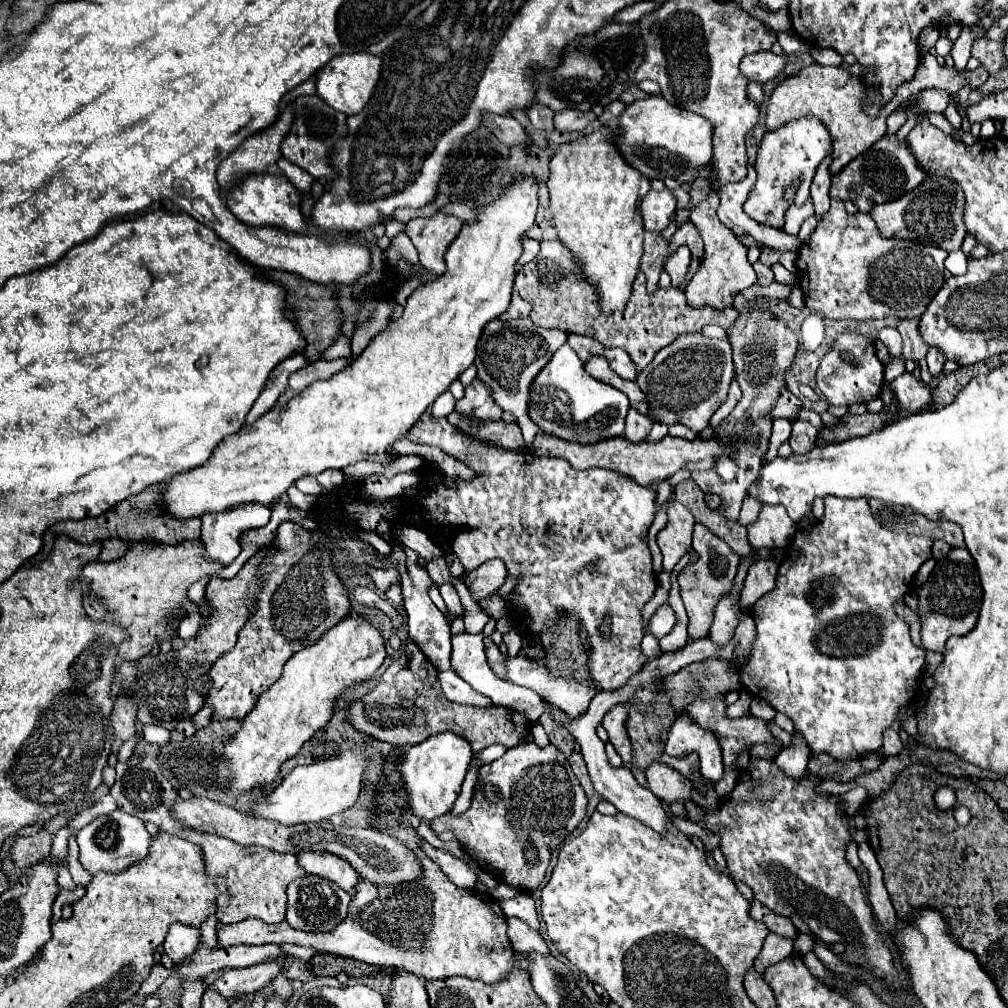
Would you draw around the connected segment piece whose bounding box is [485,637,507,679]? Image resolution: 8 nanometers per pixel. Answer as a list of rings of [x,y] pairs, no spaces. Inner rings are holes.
[[[485,637],[485,653],[487,653],[487,661],[489,661],[489,667],[493,669],[493,673],[497,673],[499,677],[505,679],[505,655],[499,651],[499,647],[489,639]]]

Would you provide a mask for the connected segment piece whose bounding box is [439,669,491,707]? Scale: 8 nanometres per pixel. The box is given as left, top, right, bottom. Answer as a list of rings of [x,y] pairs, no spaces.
[[[443,671],[439,673],[441,689],[445,697],[453,703],[463,703],[463,705],[475,705],[475,707],[489,707],[491,699],[485,699],[485,695],[477,693],[469,683],[465,683],[455,671]]]

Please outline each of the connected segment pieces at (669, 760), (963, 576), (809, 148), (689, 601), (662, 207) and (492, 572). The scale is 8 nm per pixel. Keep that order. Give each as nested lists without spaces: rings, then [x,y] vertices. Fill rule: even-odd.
[[[666,753],[661,756],[661,762],[666,763],[670,767],[676,769],[684,777],[692,780],[694,777],[695,763],[699,762],[699,756],[696,753],[691,753],[683,759],[670,757]]]
[[[953,547],[949,555],[937,561],[925,585],[917,589],[919,619],[921,619],[921,645],[929,651],[943,651],[951,635],[967,635],[979,617],[983,589],[979,583],[977,567],[965,547]]]
[[[817,117],[793,119],[791,123],[785,123],[783,127],[775,131],[767,131],[757,153],[757,163],[755,163],[757,183],[751,189],[751,195],[745,203],[745,213],[757,223],[765,223],[765,225],[781,229],[785,223],[785,211],[789,209],[789,203],[783,201],[785,189],[797,177],[803,177],[801,187],[793,199],[795,205],[803,205],[805,199],[809,197],[809,187],[815,175],[815,169],[821,163],[821,159],[829,155],[829,151],[831,151],[831,135]]]
[[[695,523],[693,549],[697,551],[699,559],[695,563],[685,565],[685,569],[679,573],[679,593],[681,593],[681,599],[689,615],[689,637],[699,639],[699,637],[709,635],[715,605],[733,587],[733,579],[735,579],[737,565],[739,565],[739,555],[733,553],[731,547],[703,523]]]
[[[669,189],[649,191],[641,203],[641,215],[645,221],[645,229],[663,231],[669,225],[671,215],[675,213],[675,205],[677,205],[677,199]]]
[[[491,559],[477,571],[471,571],[469,575],[463,575],[465,585],[469,587],[469,593],[475,601],[481,601],[489,595],[493,595],[505,581],[507,567],[501,563],[501,559]],[[483,569],[483,571],[481,571]]]

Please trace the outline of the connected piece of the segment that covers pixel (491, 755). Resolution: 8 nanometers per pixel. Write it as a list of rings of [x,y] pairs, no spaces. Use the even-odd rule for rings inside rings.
[[[495,743],[495,745],[489,745],[487,749],[479,751],[477,755],[481,757],[481,761],[483,761],[483,763],[491,763],[491,761],[495,761],[497,757],[501,757],[505,751],[507,751],[507,749],[505,749],[503,745],[497,745],[497,743]]]

